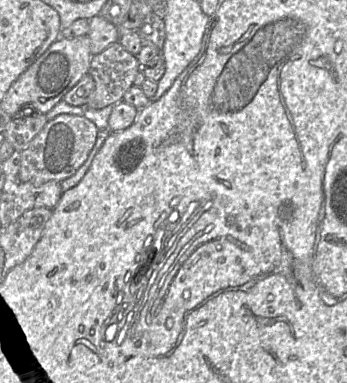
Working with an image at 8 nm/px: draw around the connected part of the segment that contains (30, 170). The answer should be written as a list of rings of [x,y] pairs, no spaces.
[[[61,114],[49,120],[43,129],[21,151],[21,166],[17,178],[21,182],[30,182],[34,185],[41,185],[49,181],[61,182],[69,178],[86,161],[95,144],[98,131],[96,125],[84,116]]]

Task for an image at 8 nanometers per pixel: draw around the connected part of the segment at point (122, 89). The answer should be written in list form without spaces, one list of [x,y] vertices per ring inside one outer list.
[[[119,41],[92,56],[88,74],[94,79],[95,90],[83,106],[102,109],[122,102],[141,67],[136,56],[126,51]]]

